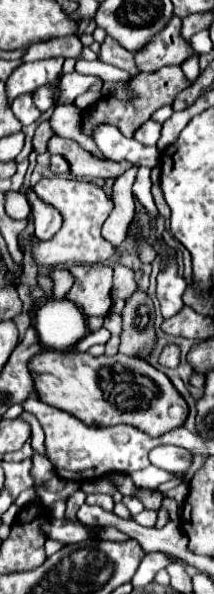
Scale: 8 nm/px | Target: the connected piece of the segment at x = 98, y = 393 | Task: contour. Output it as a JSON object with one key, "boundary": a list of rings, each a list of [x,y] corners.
{"boundary":[[[44,350],[36,356],[36,360],[30,362],[30,370],[34,376],[36,392],[42,402],[58,406],[60,410],[70,412],[72,416],[80,418],[86,426],[114,426],[114,424],[128,424],[134,426],[150,436],[162,436],[170,430],[176,430],[184,426],[188,418],[188,404],[182,398],[182,394],[174,388],[170,378],[156,370],[150,362],[144,358],[130,358],[124,354],[116,356],[100,356],[92,358],[88,352],[78,352],[78,350]]]}

